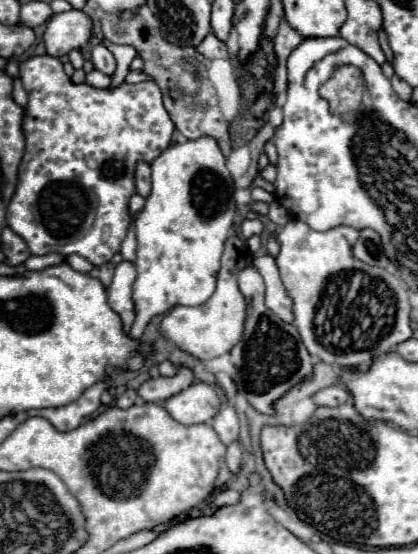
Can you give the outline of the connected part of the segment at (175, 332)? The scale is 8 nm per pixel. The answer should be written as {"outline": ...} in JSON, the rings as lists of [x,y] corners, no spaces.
{"outline":[[[237,237],[227,239],[223,259],[221,259],[221,283],[215,295],[199,305],[199,307],[175,307],[161,319],[161,333],[167,341],[173,341],[181,351],[191,353],[193,357],[201,361],[209,361],[213,357],[225,355],[231,351],[235,343],[239,343],[239,337],[243,335],[243,323],[245,323],[245,299],[239,291],[237,277],[239,271],[243,271],[249,265],[249,255],[245,255],[239,245]]]}

